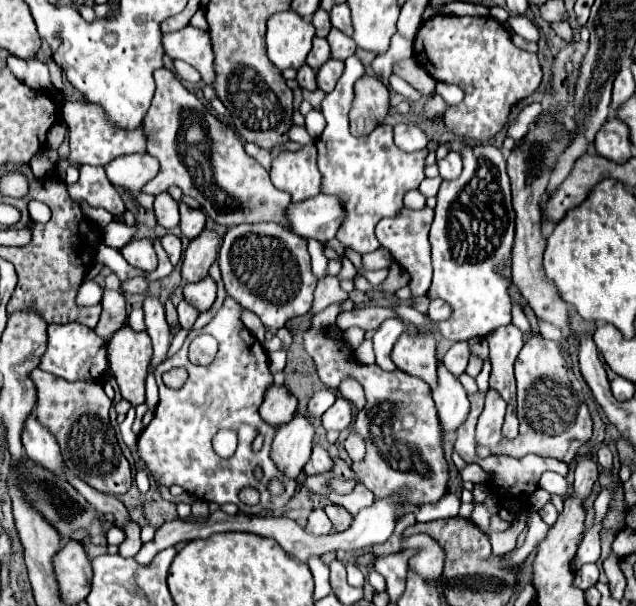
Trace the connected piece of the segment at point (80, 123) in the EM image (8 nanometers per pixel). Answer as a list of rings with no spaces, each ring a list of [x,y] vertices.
[[[67,101],[63,105],[63,121],[69,127],[71,139],[71,155],[66,161],[68,165],[75,163],[104,166],[113,158],[145,151],[145,137],[141,135],[141,127],[137,127],[137,131],[117,131],[117,127],[109,127],[109,123],[105,123],[101,107],[93,107],[93,103]]]

